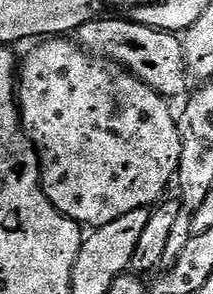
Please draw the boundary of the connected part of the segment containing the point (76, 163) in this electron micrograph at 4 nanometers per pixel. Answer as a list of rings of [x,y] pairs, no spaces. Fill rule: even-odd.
[[[51,36],[31,46],[26,59],[21,59],[16,89],[22,125],[40,151],[42,190],[52,205],[72,221],[93,228],[124,212],[161,203],[162,193],[175,181],[182,151],[179,119],[170,111],[171,103],[135,74],[83,50],[69,37]]]

